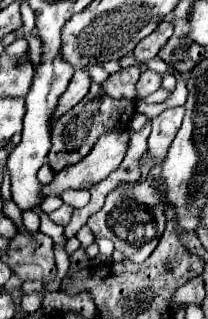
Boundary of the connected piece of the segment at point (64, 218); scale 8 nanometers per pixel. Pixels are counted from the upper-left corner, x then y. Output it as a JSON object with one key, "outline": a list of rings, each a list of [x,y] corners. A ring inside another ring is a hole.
{"outline":[[[62,205],[62,207],[60,207],[60,209],[56,209],[54,213],[50,213],[50,219],[52,219],[54,223],[58,223],[58,225],[66,227],[66,225],[70,223],[72,213],[74,213],[74,207],[70,207],[70,205]]]}

